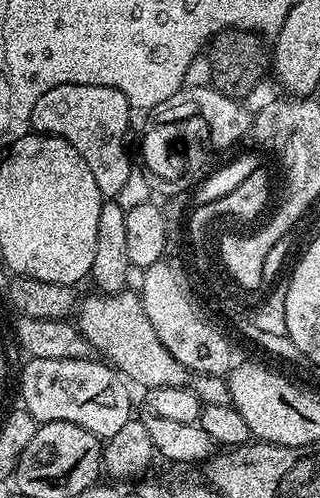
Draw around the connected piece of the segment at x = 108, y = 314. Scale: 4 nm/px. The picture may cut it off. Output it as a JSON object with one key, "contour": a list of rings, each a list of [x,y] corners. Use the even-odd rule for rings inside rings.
{"contour":[[[127,289],[114,295],[93,293],[94,295],[87,299],[85,296],[79,302],[76,308],[76,326],[89,341],[91,348],[109,366],[121,372],[131,384],[139,383],[142,389],[184,387],[188,384],[203,404],[230,403],[230,385],[223,376],[192,374],[187,367],[180,365],[180,361],[176,361],[176,357],[172,357],[172,353],[168,353],[168,349],[164,349],[164,341],[156,337],[156,329],[152,329],[152,321],[148,321],[148,313],[144,313],[141,294],[134,292],[133,295],[132,291]]]}

